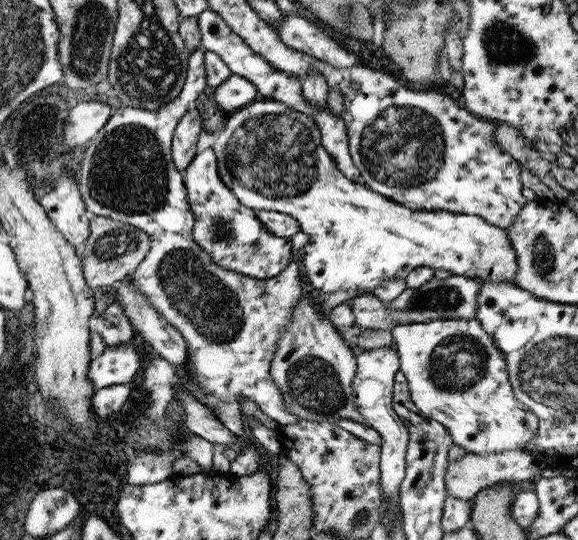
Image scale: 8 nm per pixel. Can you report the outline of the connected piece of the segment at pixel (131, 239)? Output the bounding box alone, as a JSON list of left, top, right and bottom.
[83,215,150,289]

